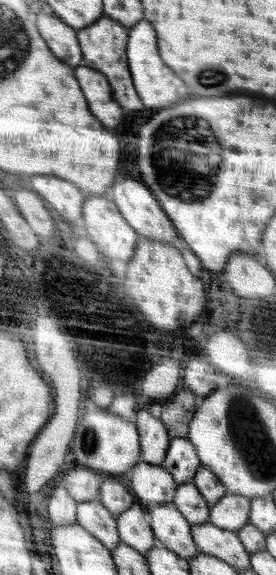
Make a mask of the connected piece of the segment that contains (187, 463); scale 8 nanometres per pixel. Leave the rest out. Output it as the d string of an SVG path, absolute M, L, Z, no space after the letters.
M176 437L170 440L161 466L172 475L177 485L191 481L200 465L196 448L189 438Z

